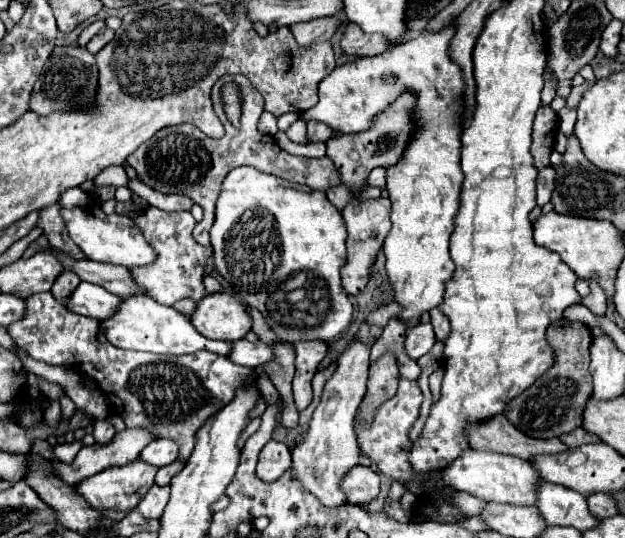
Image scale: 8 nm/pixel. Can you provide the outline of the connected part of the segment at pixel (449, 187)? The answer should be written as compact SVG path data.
M449 24L437 34L423 32L415 40L389 48L379 56L359 58L357 62L337 66L319 82L319 102L299 114L305 122L323 122L335 132L351 134L369 128L371 118L385 110L399 94L413 90L417 96L413 116L419 128L409 142L403 160L387 170L393 226L383 244L387 256L387 284L393 292L391 298L403 306L397 318L403 322L405 330L417 326L423 312L441 304L443 286L455 270L449 256L449 238L453 234L453 220L459 212L463 184L459 168L463 78L457 64L447 56L453 30L455 24Z

